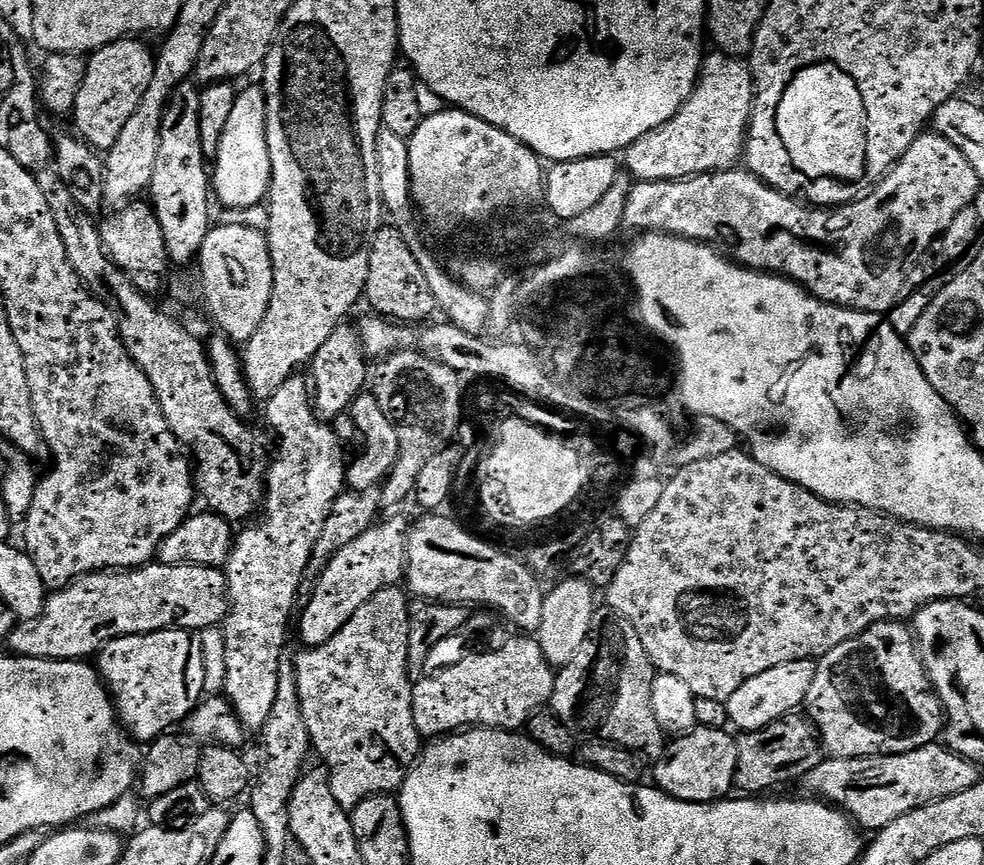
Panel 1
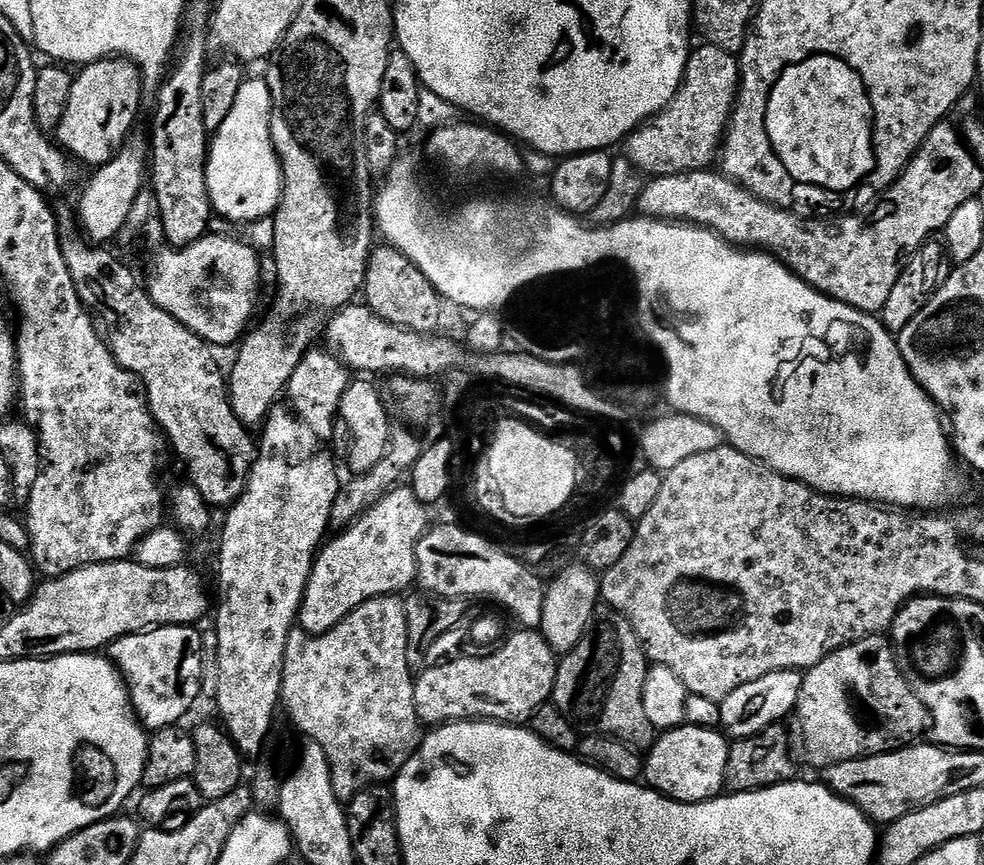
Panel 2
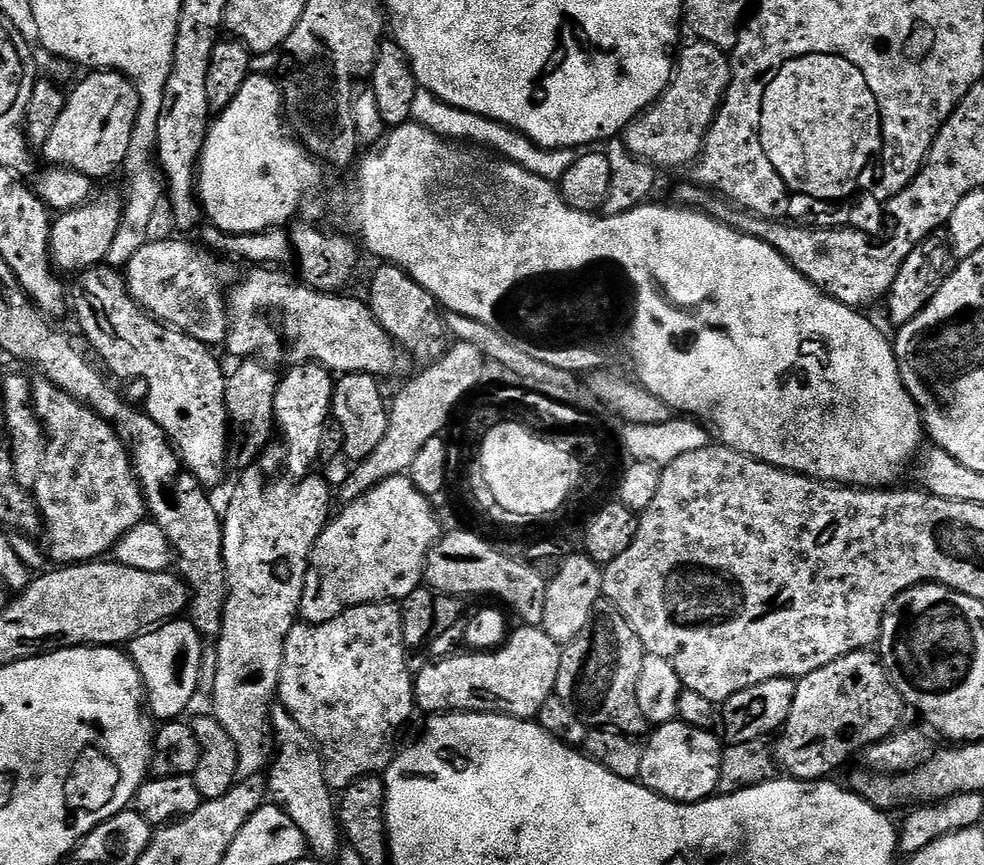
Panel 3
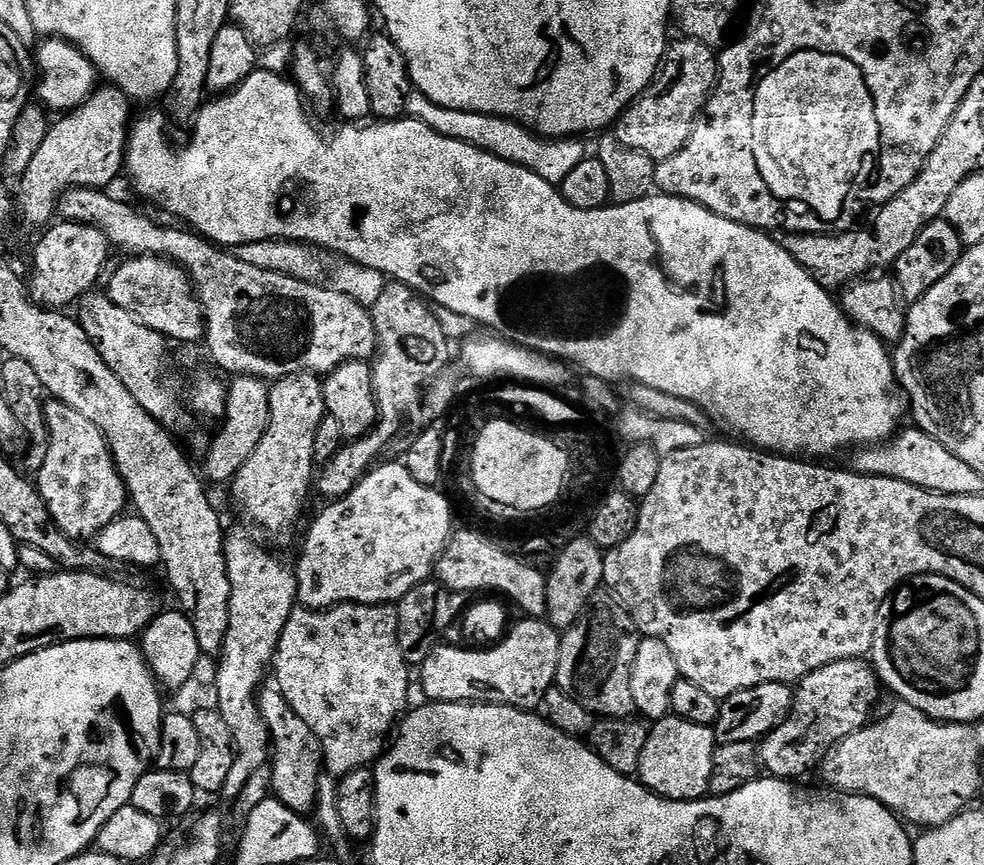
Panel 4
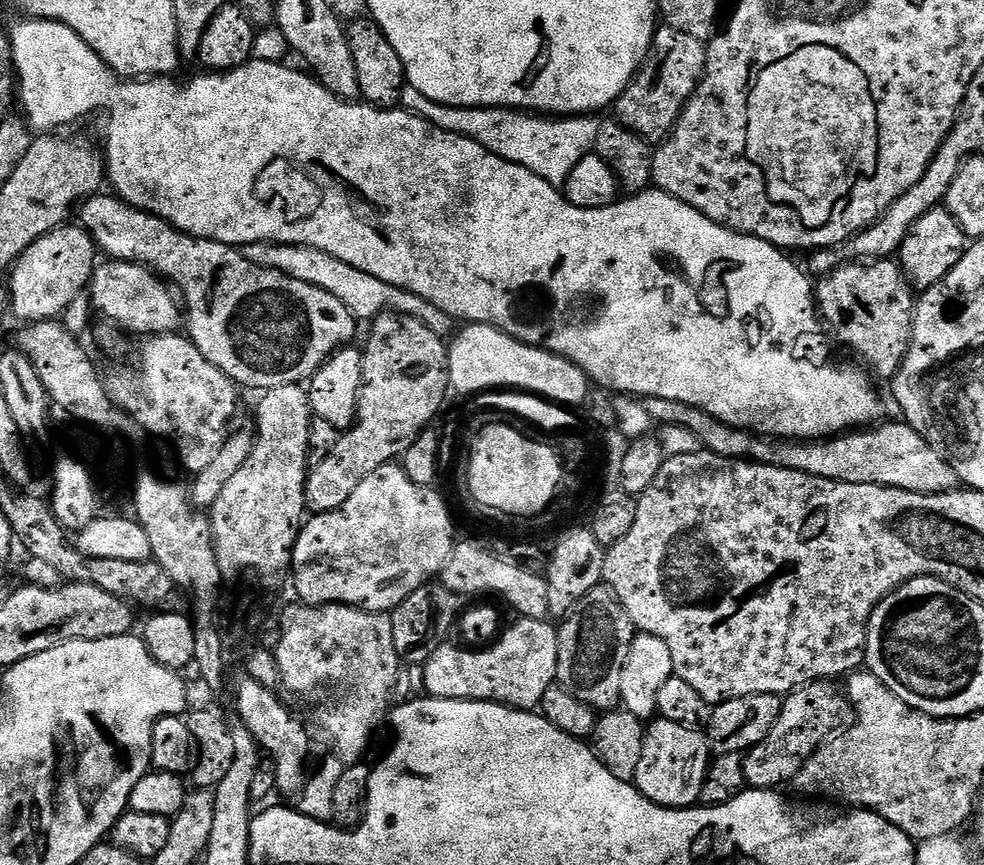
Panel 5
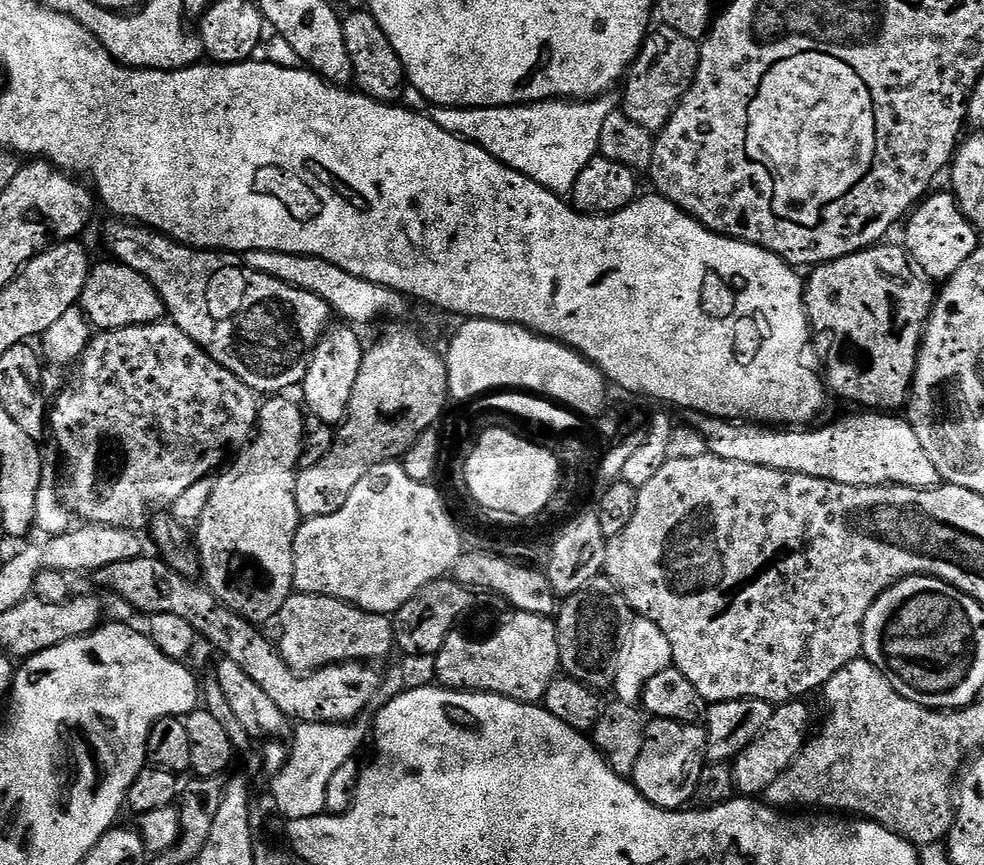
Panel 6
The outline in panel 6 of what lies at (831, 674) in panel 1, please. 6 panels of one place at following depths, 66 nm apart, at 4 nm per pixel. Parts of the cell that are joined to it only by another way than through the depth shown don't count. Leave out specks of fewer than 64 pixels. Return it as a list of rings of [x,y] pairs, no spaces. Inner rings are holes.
[[[789,702],[773,711],[768,725],[750,746],[746,746],[731,761],[732,777],[737,793],[744,798],[760,798],[767,793],[773,782],[792,764],[792,759],[804,748],[809,739],[808,727],[812,724],[812,712],[804,702]]]

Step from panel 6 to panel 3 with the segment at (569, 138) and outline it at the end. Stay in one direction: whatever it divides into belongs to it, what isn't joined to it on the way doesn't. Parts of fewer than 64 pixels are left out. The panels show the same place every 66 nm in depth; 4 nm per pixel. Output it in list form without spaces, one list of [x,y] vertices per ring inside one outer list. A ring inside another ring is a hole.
[[[418,90],[414,94],[414,110],[412,120],[421,124],[426,130],[430,130],[436,136],[442,136],[449,142],[468,142],[473,140],[476,144],[485,144],[488,148],[496,151],[497,157],[503,158],[510,164],[522,166],[530,174],[538,174],[538,178],[558,182],[570,170],[570,166],[575,162],[577,153],[566,148],[543,148],[538,146],[526,134],[514,130],[497,120],[486,118],[482,114],[470,114],[470,110],[462,110],[442,102],[432,92]]]

